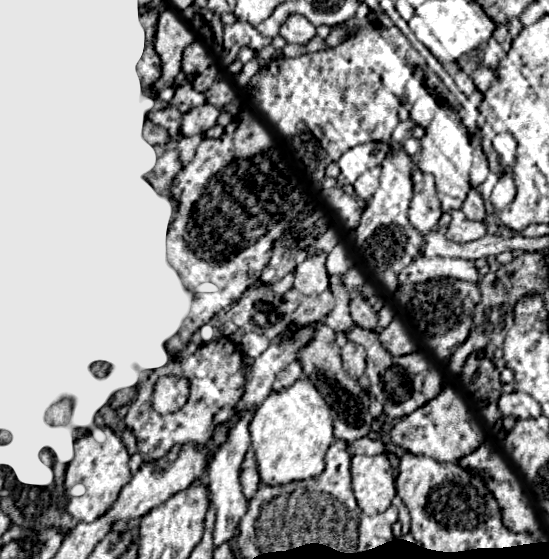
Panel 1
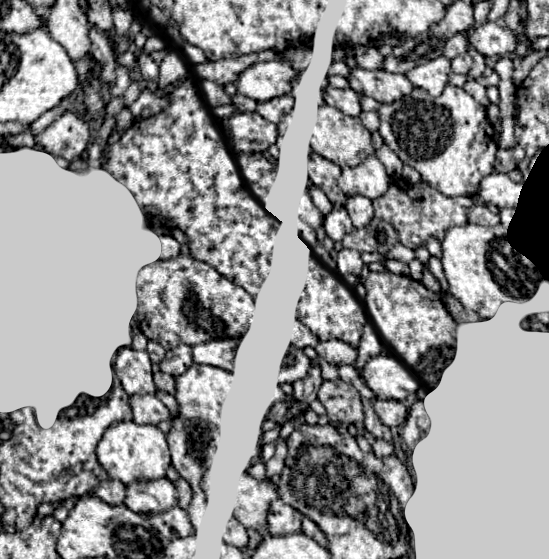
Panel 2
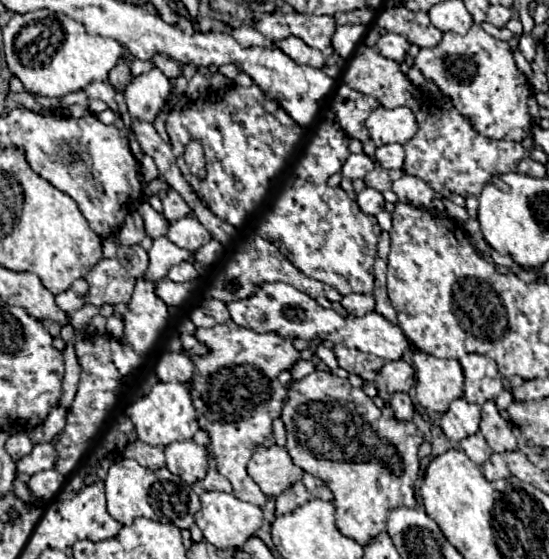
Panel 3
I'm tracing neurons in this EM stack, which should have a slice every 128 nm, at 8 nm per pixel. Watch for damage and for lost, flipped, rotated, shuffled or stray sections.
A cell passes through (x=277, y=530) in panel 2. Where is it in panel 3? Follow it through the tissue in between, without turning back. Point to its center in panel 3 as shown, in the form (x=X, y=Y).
(x=296, y=497)

